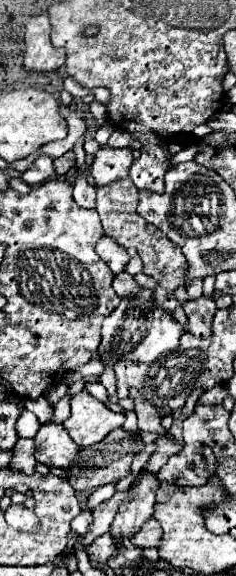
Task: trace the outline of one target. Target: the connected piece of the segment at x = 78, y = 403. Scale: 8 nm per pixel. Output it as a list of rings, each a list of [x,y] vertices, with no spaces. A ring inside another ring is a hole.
[[[77,393],[71,397],[71,415],[69,419],[63,423],[67,429],[69,436],[77,445],[87,447],[93,443],[99,443],[103,437],[107,437],[113,429],[119,429],[123,425],[125,417],[123,413],[113,413],[109,411],[101,401],[97,401],[91,393]]]

